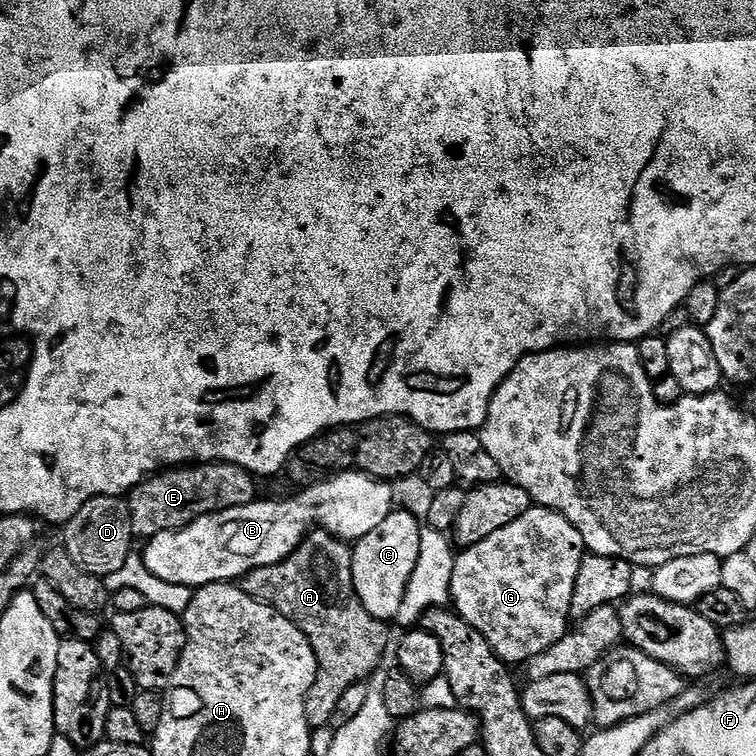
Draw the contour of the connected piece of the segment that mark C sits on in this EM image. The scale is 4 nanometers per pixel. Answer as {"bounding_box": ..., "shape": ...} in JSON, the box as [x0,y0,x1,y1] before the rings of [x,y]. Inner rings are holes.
{"bounding_box":[352,510,421,622],"shape":[[[393,510],[375,530],[370,530],[352,548],[354,590],[362,606],[374,618],[385,622],[395,621],[407,584],[414,573],[420,550],[421,521],[414,514]]]}

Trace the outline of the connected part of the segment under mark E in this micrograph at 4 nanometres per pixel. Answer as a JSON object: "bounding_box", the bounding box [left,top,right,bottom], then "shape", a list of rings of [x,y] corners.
{"bounding_box":[126,462,257,538],"shape":[[[223,462],[195,463],[191,466],[172,466],[148,477],[127,493],[126,503],[132,519],[133,537],[151,538],[175,528],[185,528],[190,522],[211,512],[246,506],[257,499],[257,481],[242,466]]]}

